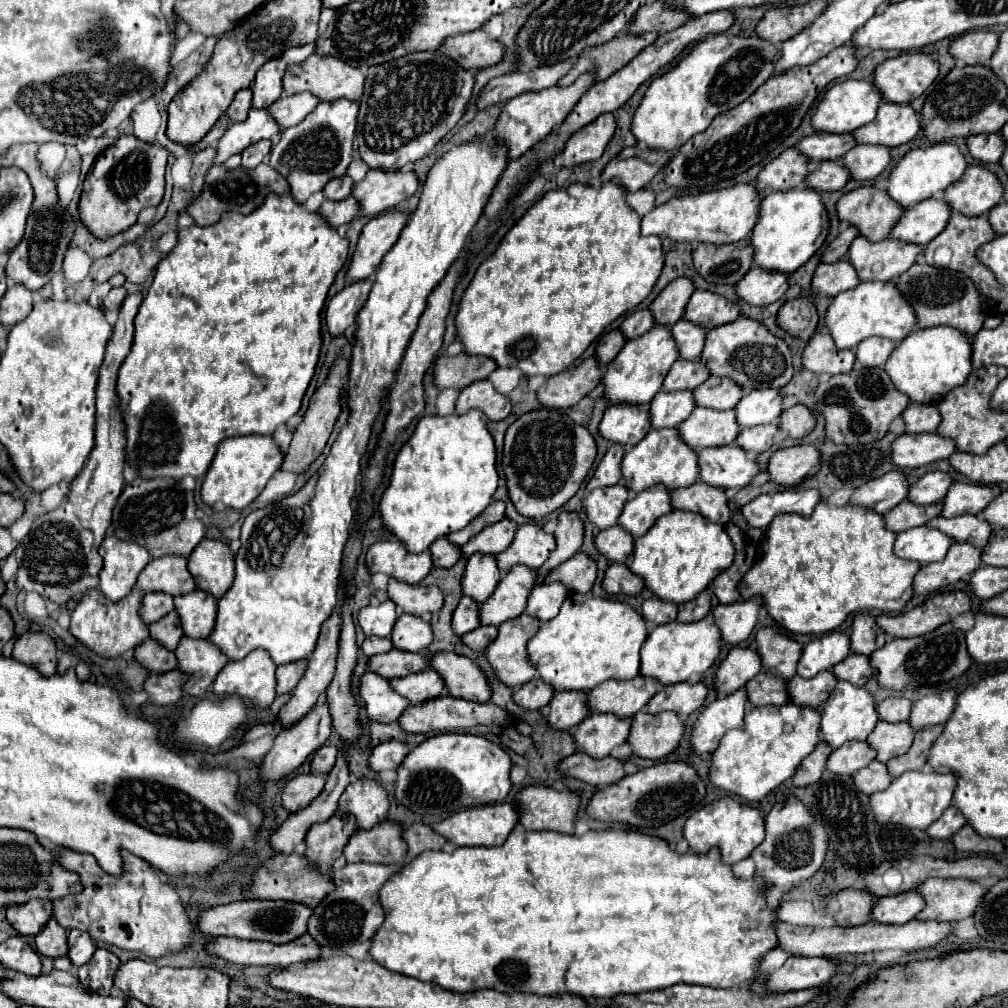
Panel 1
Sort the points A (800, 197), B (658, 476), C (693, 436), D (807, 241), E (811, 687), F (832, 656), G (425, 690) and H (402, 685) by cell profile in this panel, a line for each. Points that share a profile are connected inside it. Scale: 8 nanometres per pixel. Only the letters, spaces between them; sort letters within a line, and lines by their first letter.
A D
B
C
E
F
G H

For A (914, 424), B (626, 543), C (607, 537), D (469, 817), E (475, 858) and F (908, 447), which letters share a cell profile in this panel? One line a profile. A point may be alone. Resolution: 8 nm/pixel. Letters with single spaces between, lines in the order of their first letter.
A
B C
D
E
F

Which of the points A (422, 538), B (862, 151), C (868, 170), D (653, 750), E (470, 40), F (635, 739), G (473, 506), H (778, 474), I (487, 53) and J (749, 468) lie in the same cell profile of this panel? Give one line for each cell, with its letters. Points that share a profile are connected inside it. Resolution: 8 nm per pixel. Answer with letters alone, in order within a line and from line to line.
A G
B C
D F
E I
H
J

